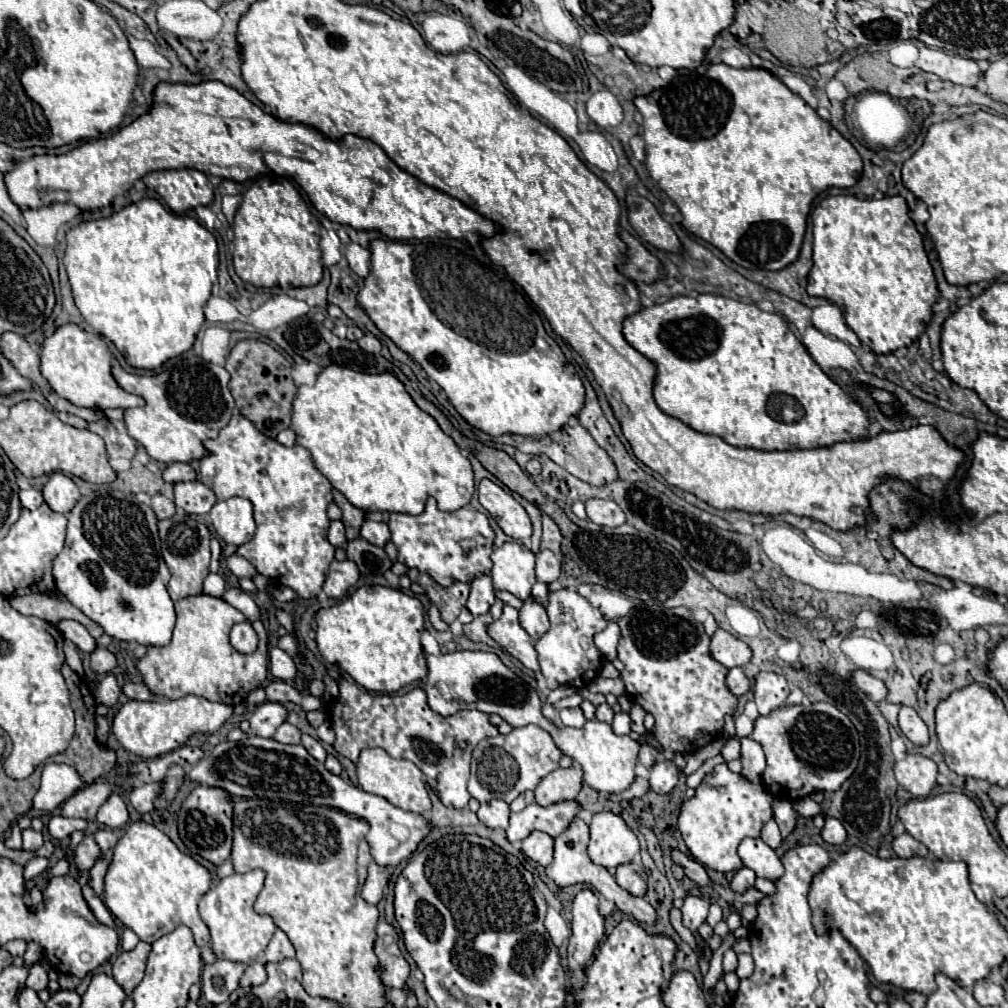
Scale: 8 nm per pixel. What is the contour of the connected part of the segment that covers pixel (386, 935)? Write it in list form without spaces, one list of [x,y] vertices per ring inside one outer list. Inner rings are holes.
[[[386,918],[378,922],[376,934],[378,934],[378,940],[374,944],[374,950],[380,958],[380,964],[384,966],[382,982],[390,988],[402,988],[408,980],[410,966],[398,948],[400,934],[396,932],[396,928]]]

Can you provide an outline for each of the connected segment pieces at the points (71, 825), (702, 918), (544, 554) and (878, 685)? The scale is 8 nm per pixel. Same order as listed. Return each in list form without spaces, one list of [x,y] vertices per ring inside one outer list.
[[[54,816],[50,822],[48,822],[48,830],[52,834],[52,838],[66,838],[70,836],[72,832],[76,830],[82,830],[86,826],[86,820],[80,820],[80,818],[62,818],[62,816]]]
[[[688,896],[684,900],[684,906],[682,906],[682,916],[684,916],[684,926],[690,928],[692,932],[696,932],[698,926],[702,926],[706,922],[706,916],[708,916],[708,900]]]
[[[540,550],[536,554],[536,578],[538,582],[550,584],[560,576],[560,558],[556,558],[550,550]]]
[[[856,670],[856,672],[852,672],[852,678],[854,678],[856,686],[858,686],[872,702],[882,702],[882,700],[888,698],[888,688],[886,688],[886,684],[884,684],[882,680],[878,680],[878,678],[870,676],[868,672]]]

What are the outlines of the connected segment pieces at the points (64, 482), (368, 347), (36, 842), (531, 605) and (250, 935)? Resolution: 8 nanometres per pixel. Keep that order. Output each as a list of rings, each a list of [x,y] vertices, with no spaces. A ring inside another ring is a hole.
[[[56,472],[50,476],[50,480],[44,484],[42,488],[42,496],[44,496],[44,502],[54,510],[54,512],[60,512],[60,514],[66,514],[80,498],[80,492],[76,488],[76,484],[64,476],[62,472]]]
[[[366,332],[366,334],[358,340],[358,344],[362,346],[362,350],[372,352],[372,354],[380,354],[380,350],[382,350],[382,344],[380,344],[380,342],[378,342],[378,338],[376,338],[376,336],[372,336],[370,332]]]
[[[34,828],[22,830],[22,840],[24,840],[24,850],[36,850],[36,848],[40,848],[42,842],[44,842],[42,832],[36,832]]]
[[[532,598],[524,600],[524,606],[518,612],[518,618],[520,618],[520,626],[528,632],[532,642],[538,642],[538,638],[542,638],[542,634],[548,630],[546,610],[542,604],[534,602]]]
[[[250,870],[246,874],[234,872],[232,876],[222,878],[216,886],[212,886],[200,900],[198,910],[206,926],[210,928],[210,946],[218,954],[218,958],[228,958],[236,962],[252,962],[256,960],[268,946],[276,924],[270,916],[254,912],[254,902],[258,892],[264,886],[264,870]]]

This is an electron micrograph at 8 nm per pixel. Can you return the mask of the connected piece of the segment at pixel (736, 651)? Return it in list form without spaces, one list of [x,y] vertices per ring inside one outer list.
[[[720,628],[712,636],[710,652],[712,652],[712,658],[718,660],[720,664],[724,664],[726,668],[746,666],[752,658],[752,650],[746,642],[742,642],[734,634],[730,634],[726,630],[720,630]]]

